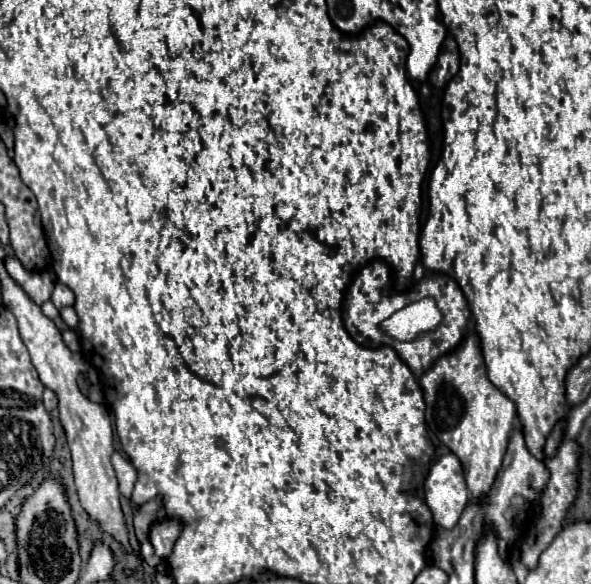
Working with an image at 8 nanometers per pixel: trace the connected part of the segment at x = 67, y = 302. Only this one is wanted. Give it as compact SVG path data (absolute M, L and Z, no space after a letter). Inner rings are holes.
M56 283L54 293L52 293L52 303L54 303L58 309L72 307L72 305L74 305L74 293L72 293L72 291L70 291L66 285Z

